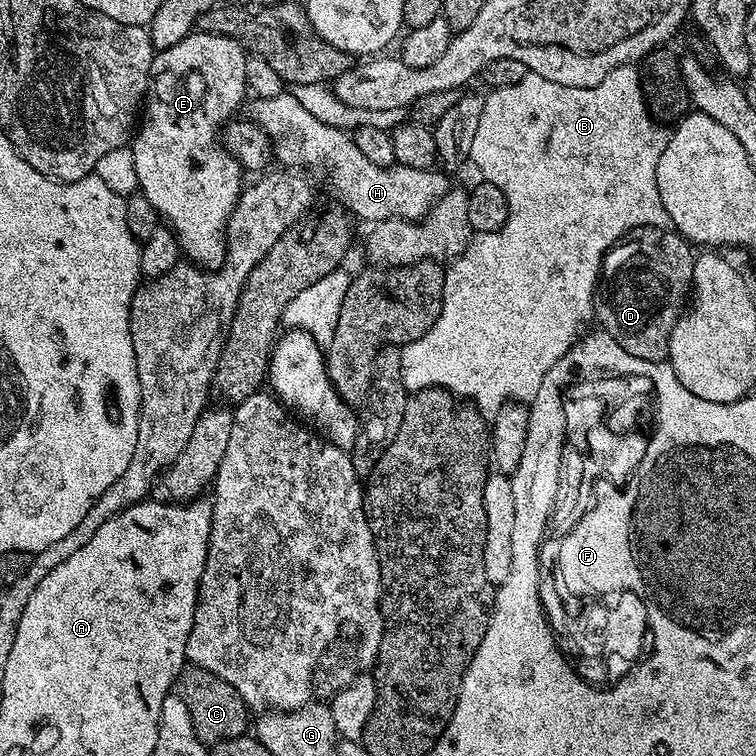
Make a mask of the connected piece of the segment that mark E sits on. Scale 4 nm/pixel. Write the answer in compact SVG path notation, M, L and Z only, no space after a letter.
M199 30L189 32L186 38L182 38L182 42L174 42L174 46L159 49L152 57L152 69L148 75L148 95L146 97L148 117L145 120L143 117L139 121L138 127L130 140L130 147L134 154L134 171L138 174L138 192L150 200L154 209L166 221L167 227L172 229L181 253L185 257L189 256L198 267L208 268L204 270L215 270L224 265L224 229L228 226L228 219L242 191L242 183L240 184L240 176L242 177L241 166L222 147L221 131L225 124L237 115L238 112L236 111L240 108L240 102L244 96L246 97L246 89L248 87L248 79L246 78L247 61L246 49L241 41L229 36L222 36L213 32L201 32Z

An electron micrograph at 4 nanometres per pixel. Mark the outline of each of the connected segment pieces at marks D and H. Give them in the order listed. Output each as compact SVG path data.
M635 228L604 255L604 263L600 265L600 278L594 293L594 316L600 319L599 327L622 346L624 354L634 354L638 362L656 366L667 361L670 334L685 311L693 274L694 248L679 232L668 228Z
M282 91L274 98L253 99L246 113L247 119L268 135L273 157L281 160L285 169L307 170L324 176L336 199L333 201L343 205L353 217L361 216L367 222L423 220L428 211L448 193L450 181L443 171L435 167L411 168L405 164L380 168L370 162L362 150L358 150L348 132L346 134L342 129L319 120L298 97L288 95L287 91Z

